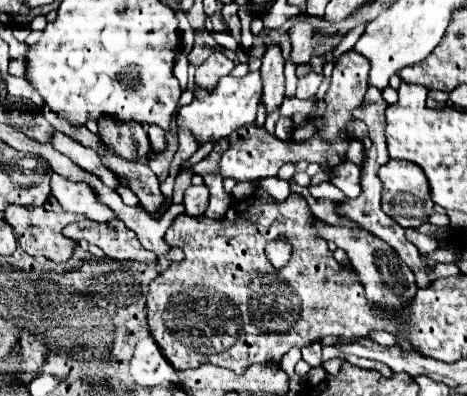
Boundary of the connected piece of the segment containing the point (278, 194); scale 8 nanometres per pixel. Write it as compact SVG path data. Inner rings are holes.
M278 177L260 178L260 181L258 181L258 189L266 189L276 201L284 201L292 193L288 181L279 179Z

